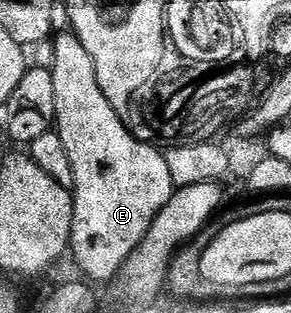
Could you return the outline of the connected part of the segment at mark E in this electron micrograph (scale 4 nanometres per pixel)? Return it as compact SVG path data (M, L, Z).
M72 31L59 33L52 38L52 70L57 112L55 131L67 147L67 155L71 158L71 167L75 175L75 183L71 190L73 195L73 226L69 236L71 257L73 253L78 267L86 273L84 274L86 278L94 277L89 279L108 283L121 270L121 264L129 258L131 251L139 247L155 215L159 215L159 211L163 211L164 205L171 199L175 186L171 179L171 171L167 171L165 153L162 150L152 149L154 146L150 142L141 141L133 136L129 128L121 122L111 103L107 103L107 95L103 95L99 87L95 63L93 57L87 55L87 47L79 43L76 33Z

